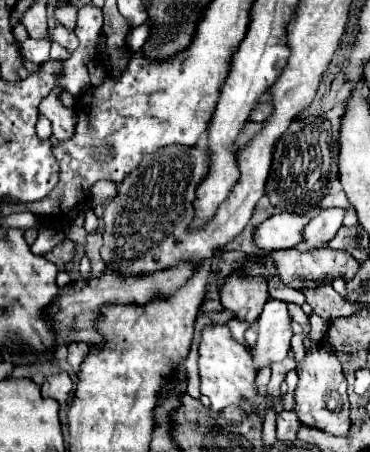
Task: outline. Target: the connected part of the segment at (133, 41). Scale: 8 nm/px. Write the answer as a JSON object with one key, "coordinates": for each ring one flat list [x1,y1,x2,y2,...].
{"coordinates":[[148,20,142,26,136,26,130,34,128,34,128,46,132,52,138,52,144,46,144,40,148,40]]}

